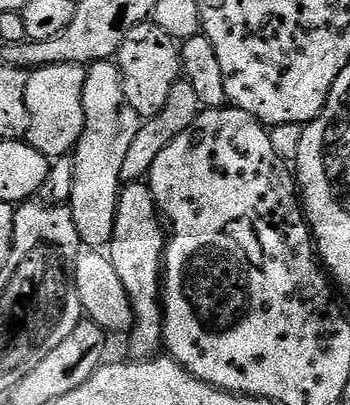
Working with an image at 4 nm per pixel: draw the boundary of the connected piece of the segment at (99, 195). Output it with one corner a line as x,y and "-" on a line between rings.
117,62
92,63
86,67
82,105
84,129
72,149
74,180
68,206
83,248
106,249
114,236
118,197
124,186
120,179
124,157
140,126
140,116
128,105
128,97
124,97

